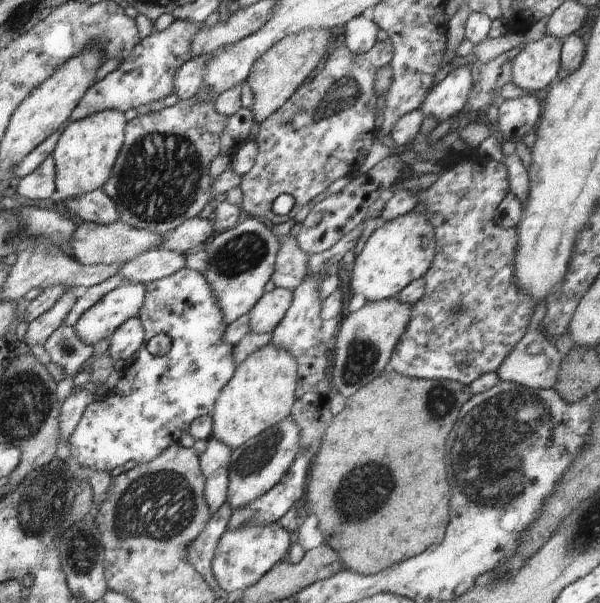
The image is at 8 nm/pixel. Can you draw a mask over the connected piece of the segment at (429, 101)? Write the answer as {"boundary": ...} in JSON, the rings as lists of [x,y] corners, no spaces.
{"boundary":[[[459,66],[452,69],[446,77],[436,84],[426,96],[420,110],[424,117],[431,115],[438,125],[464,112],[474,77],[470,69]]]}

